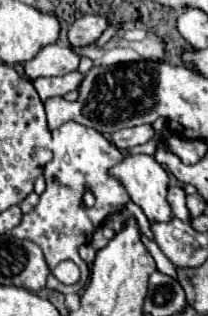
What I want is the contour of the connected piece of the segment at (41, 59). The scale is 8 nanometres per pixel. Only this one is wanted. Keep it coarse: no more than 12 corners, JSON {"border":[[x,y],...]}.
{"border":[[45,45],[25,63],[25,75],[59,77],[75,71],[79,55]]}

